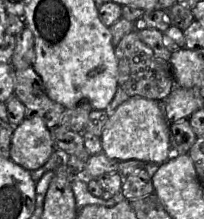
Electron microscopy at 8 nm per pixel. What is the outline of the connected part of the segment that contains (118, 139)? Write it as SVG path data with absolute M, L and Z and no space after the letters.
M130 97L109 116L100 136L103 152L119 161L140 160L156 164L170 157L171 132L159 101Z

